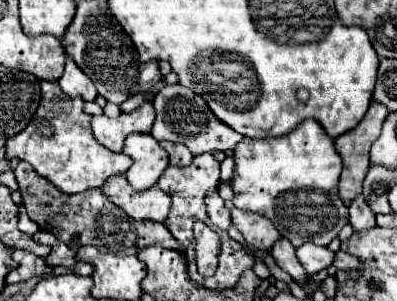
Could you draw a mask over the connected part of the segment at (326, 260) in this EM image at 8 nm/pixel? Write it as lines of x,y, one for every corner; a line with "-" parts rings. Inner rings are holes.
310,242
304,244
304,246
300,246
296,250
296,254
298,254
298,260
300,260
300,264
304,266
304,270
308,274
320,272
320,270
332,266
332,262
334,262
334,252
332,250
328,250
324,246
310,244

